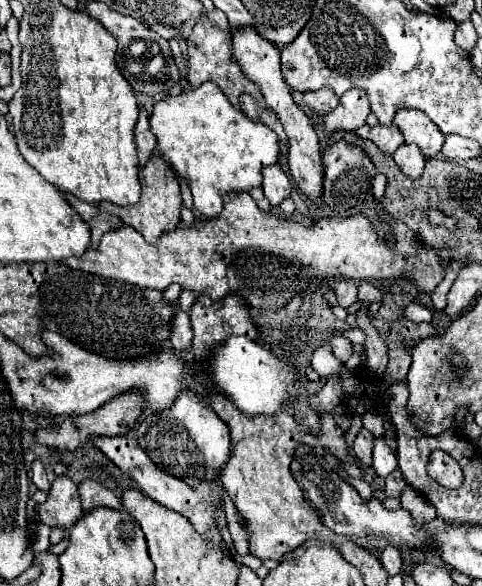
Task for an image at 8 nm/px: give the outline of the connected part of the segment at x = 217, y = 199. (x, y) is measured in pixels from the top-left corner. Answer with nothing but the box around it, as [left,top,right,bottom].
[151,83,279,217]

